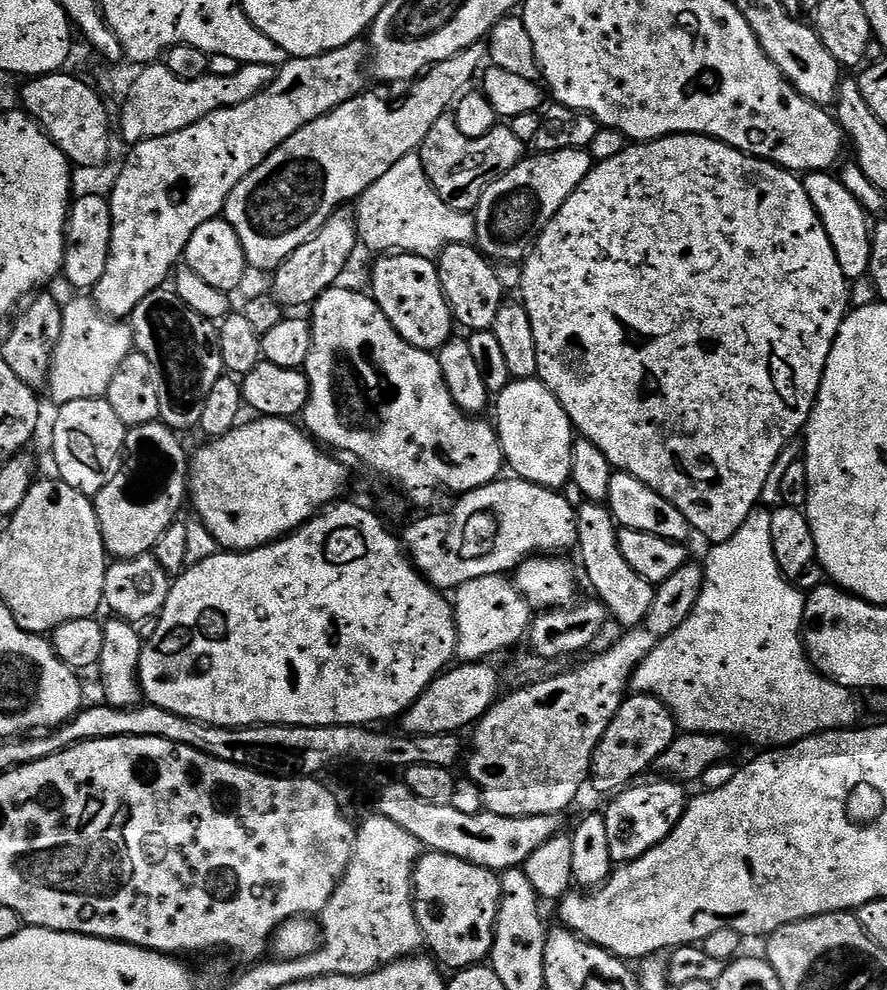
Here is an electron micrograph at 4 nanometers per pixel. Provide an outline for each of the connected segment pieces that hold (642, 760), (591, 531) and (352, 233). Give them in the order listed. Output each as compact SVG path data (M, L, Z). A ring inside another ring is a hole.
M629 695L594 750L590 784L600 792L608 792L607 794L623 792L633 782L639 781L643 777L640 775L647 768L651 769L655 765L656 759L675 742L677 735L672 711L664 707L656 697Z
M591 502L583 503L582 506L576 508L576 548L584 563L584 572L596 591L593 592L595 599L608 609L609 617L613 621L617 620L622 629L638 628L648 616L656 597L656 588L648 583L646 577L636 573L636 568L628 561L625 549L620 549L621 533L611 511L601 504Z
M344 214L333 215L312 239L298 246L298 250L294 250L294 254L275 269L276 285L272 288L271 299L284 310L300 310L296 308L315 305L316 299L339 281L336 279L343 274L355 248L358 248L355 223L349 217L347 220Z

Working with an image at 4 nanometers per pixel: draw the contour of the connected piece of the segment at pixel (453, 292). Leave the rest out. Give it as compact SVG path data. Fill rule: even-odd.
M460 243L449 244L438 256L444 296L451 307L453 319L459 325L461 323L470 332L489 331L504 303L502 282L491 261L478 248Z

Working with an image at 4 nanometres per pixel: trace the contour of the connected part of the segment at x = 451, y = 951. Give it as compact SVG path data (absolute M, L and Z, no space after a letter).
M429 851L416 865L414 903L420 932L429 953L445 969L475 968L491 957L500 897L500 876L462 858Z

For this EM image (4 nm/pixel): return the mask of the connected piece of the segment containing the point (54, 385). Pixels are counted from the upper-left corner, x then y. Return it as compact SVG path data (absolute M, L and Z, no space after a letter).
M91 297L66 302L63 305L62 334L49 372L48 391L54 404L59 406L76 400L105 397L117 367L133 351L135 344L132 326L102 315Z

